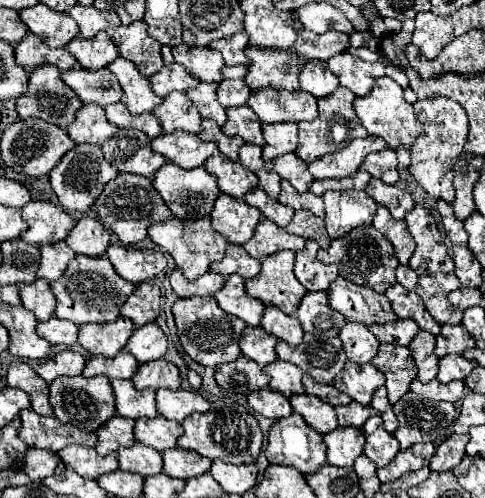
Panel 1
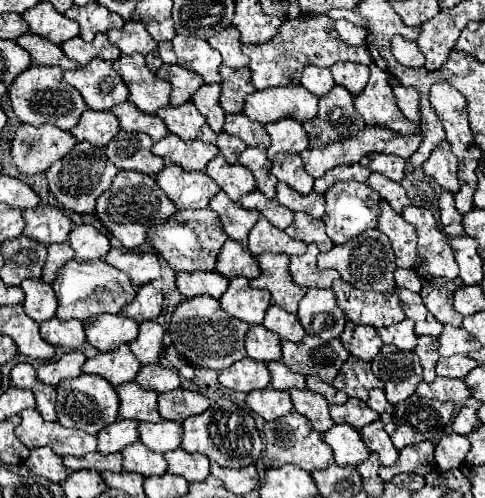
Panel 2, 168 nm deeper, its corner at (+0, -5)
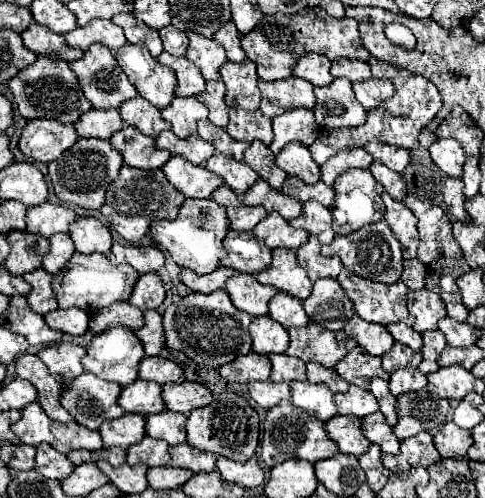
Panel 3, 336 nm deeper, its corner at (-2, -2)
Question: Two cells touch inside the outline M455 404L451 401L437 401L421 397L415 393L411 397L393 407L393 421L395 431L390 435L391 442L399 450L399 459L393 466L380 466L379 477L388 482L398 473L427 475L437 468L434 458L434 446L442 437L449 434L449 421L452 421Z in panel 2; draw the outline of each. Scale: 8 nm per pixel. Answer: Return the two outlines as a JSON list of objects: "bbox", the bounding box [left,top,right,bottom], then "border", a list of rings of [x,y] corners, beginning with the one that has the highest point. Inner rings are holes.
[{"bbox":[390,393,454,450],"border":[[[417,393],[411,395],[411,397],[393,407],[393,421],[396,426],[395,431],[390,435],[391,442],[393,442],[397,450],[422,441],[430,441],[433,443],[433,446],[436,446],[442,437],[449,434],[449,427],[447,425],[449,425],[449,421],[454,419],[454,410],[454,402],[437,401],[421,397]]]},{"bbox":[379,441,437,482],"border":[[[430,441],[408,445],[399,450],[399,459],[393,466],[380,466],[379,477],[388,482],[398,473],[427,475],[437,468],[434,458],[434,446]]]}]

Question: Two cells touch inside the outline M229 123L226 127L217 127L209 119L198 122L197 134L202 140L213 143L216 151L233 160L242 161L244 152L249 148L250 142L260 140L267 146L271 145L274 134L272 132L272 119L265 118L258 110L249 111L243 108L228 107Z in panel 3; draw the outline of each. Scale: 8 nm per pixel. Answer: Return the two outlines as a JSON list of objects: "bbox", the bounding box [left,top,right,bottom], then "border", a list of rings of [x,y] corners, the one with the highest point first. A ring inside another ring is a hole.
[{"bbox":[225,107,274,146],"border":[[[228,107],[229,123],[225,130],[235,140],[253,142],[260,140],[267,146],[271,145],[274,134],[272,119],[265,118],[258,110],[249,111],[243,108]]]},{"bbox":[197,119,250,161],"border":[[[209,119],[198,122],[197,134],[202,140],[213,143],[216,151],[219,151],[220,154],[237,161],[242,161],[244,152],[250,145],[247,141],[233,139],[225,127],[214,126]]]}]

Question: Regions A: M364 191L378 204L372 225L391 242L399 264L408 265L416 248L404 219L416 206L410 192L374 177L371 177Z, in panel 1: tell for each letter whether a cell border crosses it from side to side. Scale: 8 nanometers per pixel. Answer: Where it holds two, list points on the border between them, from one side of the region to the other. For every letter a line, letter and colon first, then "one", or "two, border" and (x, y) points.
A: two, border (378, 205), (382, 204), (395, 219), (404, 219)

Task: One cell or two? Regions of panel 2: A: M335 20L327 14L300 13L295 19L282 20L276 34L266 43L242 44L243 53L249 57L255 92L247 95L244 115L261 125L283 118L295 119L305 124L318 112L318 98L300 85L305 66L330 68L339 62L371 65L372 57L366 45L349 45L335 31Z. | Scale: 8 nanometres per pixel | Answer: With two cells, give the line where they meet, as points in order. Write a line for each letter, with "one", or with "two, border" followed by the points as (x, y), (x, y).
A: two, border (299, 84), (279, 85), (256, 90)

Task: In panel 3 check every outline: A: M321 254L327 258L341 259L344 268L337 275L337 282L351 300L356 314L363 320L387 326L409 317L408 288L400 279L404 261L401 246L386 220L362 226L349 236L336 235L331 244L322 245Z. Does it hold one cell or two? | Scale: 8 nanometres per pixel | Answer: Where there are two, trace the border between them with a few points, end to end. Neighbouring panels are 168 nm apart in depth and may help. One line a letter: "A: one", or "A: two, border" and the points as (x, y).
A: two, border (344, 268), (346, 267), (366, 279), (381, 283), (390, 284), (399, 279)

